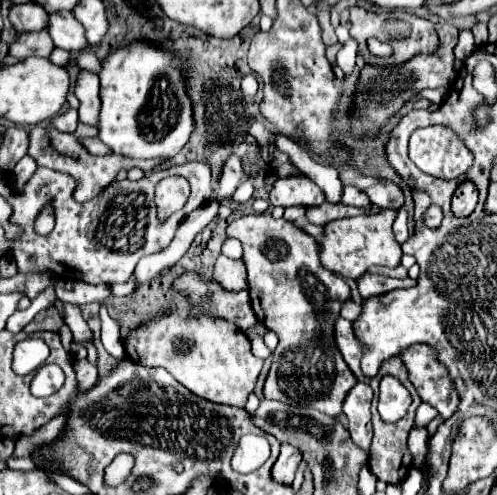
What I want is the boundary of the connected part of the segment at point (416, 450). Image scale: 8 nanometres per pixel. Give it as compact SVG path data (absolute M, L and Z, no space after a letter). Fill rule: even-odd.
M422 427L422 429L412 429L410 431L410 437L408 437L408 447L410 447L410 451L412 451L412 457L414 457L414 465L424 473L424 475L428 475L426 473L426 469L424 469L424 461L426 461L426 453L428 453L428 431Z

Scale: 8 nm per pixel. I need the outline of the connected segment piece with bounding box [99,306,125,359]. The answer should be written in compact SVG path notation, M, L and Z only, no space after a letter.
M106 306L99 310L101 320L101 342L106 351L113 357L122 359L125 353L120 336L120 327L108 314Z

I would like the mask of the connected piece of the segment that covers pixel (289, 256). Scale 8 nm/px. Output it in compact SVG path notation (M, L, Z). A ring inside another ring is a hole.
M270 213L260 215L244 215L240 219L234 219L228 227L228 237L236 237L242 241L244 247L244 263L248 269L248 291L254 293L254 311L262 325L266 325L270 331L274 331L280 339L276 351L272 353L274 363L270 367L266 385L264 385L264 397L272 401L284 401L284 403L300 403L300 405L312 405L318 411L338 417L342 413L342 401L356 385L356 377L346 367L336 341L334 341L334 323L340 317L340 309L346 301L350 301L350 287L340 275L330 273L320 263L320 243L302 231L296 223L290 223L286 219L274 219Z

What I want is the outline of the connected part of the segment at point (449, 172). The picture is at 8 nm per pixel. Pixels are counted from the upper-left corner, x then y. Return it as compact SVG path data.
M448 127L418 129L410 137L410 159L428 175L454 179L472 165L472 153Z

